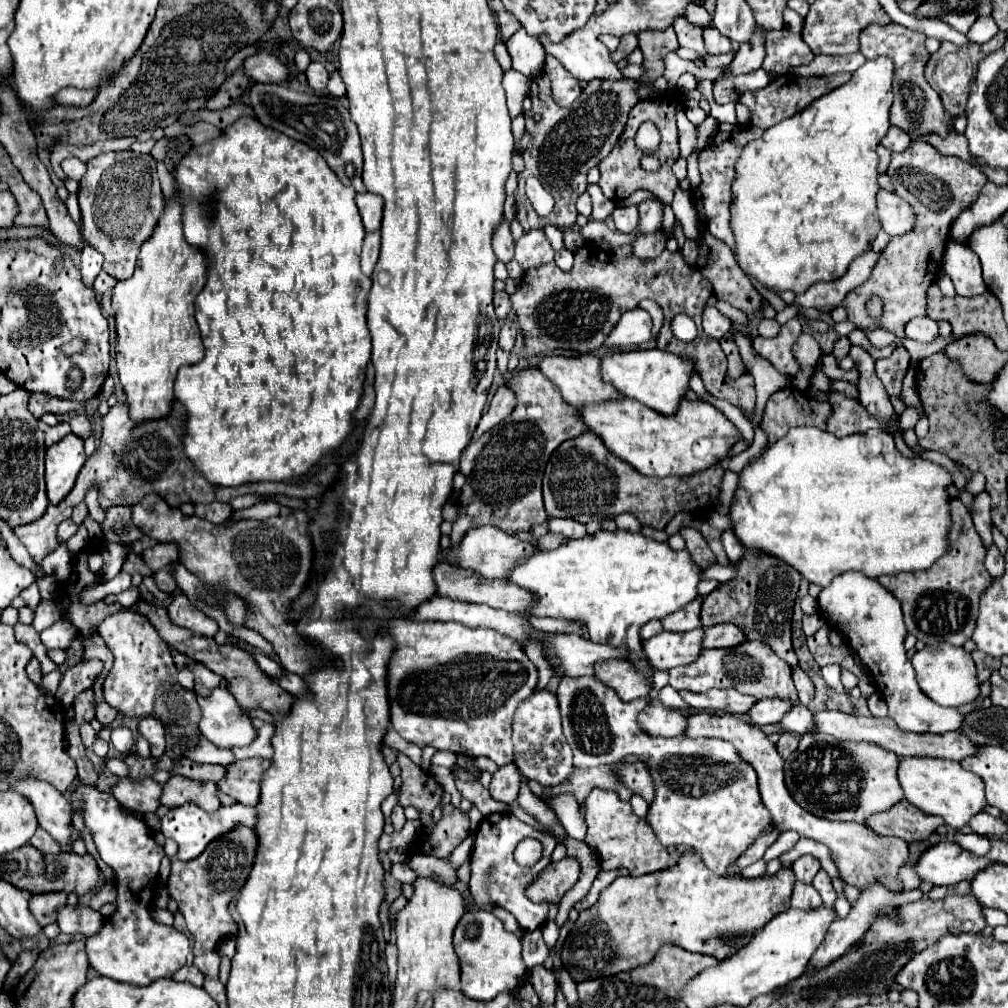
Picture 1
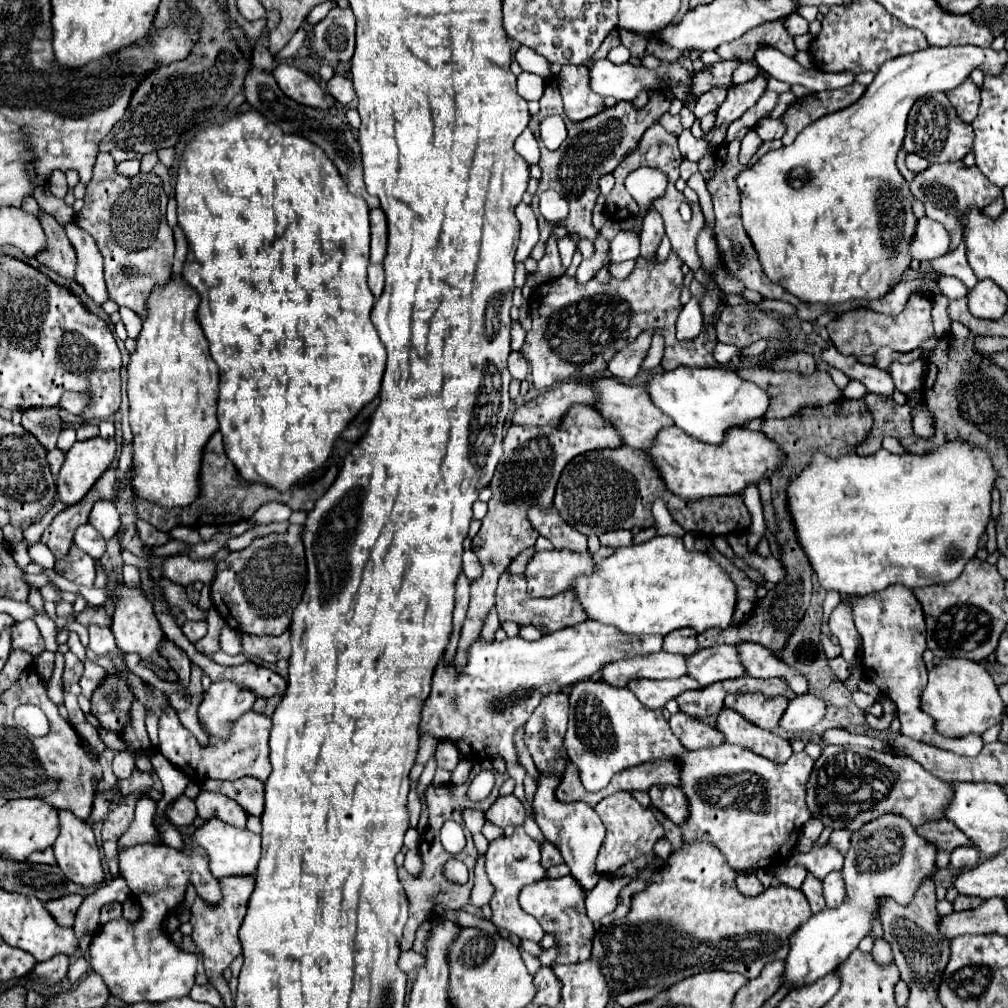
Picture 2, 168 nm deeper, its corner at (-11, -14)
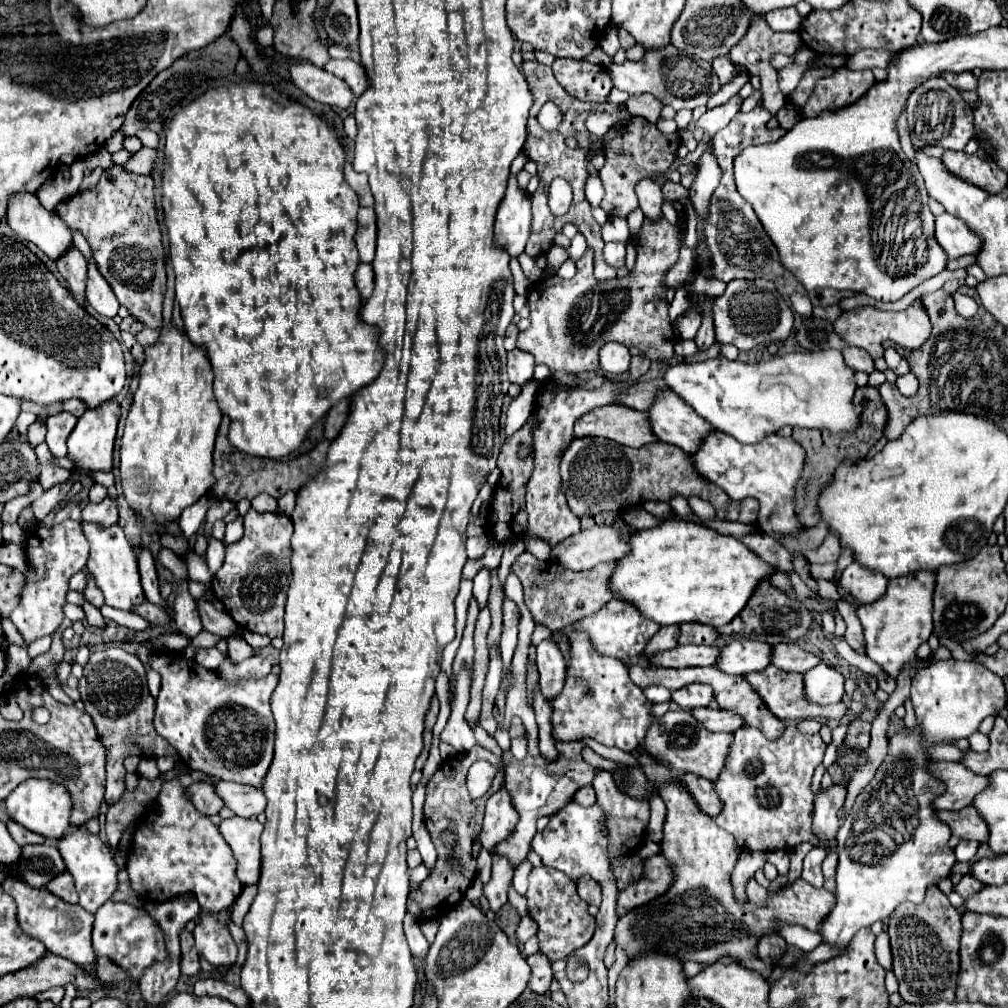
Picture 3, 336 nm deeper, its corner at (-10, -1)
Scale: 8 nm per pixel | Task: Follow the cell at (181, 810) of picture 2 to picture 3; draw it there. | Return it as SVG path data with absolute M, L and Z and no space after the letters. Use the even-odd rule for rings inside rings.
M192 783L186 787L186 797L202 815L216 815L224 807L224 803L214 795L214 785L210 783Z

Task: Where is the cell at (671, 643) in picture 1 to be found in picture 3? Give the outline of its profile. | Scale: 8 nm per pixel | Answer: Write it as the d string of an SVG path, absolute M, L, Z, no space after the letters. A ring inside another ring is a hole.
M732 639L720 647L716 669L730 675L746 675L750 671L760 671L770 665L770 645L754 639Z

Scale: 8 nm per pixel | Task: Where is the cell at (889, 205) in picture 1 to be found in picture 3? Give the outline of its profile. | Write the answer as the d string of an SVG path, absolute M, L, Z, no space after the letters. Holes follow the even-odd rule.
M942 213L936 217L934 235L938 245L950 259L978 253L978 237L974 237L972 231L968 231L968 227L950 213Z

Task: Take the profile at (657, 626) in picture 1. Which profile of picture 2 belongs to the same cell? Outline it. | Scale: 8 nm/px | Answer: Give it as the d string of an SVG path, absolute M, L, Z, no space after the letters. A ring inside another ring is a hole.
M595 620L545 634L535 642L523 638L507 638L503 642L475 640L467 652L467 666L457 674L455 666L439 662L431 696L421 712L421 734L429 732L439 740L451 740L465 758L483 760L501 754L507 762L507 774L515 778L515 796L525 804L527 816L533 816L523 792L525 770L517 762L513 734L525 724L541 698L549 692L569 688L571 684L599 676L603 664L631 656L647 656L659 652L663 636L629 636Z

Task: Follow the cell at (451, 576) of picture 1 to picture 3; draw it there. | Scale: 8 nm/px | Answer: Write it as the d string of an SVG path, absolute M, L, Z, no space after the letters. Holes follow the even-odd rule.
M528 551L516 557L510 571L522 581L524 585L524 603L530 609L534 621L538 625L548 627L550 631L558 631L566 623L574 619L582 619L586 615L596 613L602 605L606 605L614 595L610 595L610 587L606 587L610 571L614 571L614 563L600 563L590 571L574 573L558 567L554 561L540 561Z

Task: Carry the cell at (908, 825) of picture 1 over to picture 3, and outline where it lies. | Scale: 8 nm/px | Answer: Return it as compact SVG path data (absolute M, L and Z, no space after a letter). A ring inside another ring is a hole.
M964 807L960 811L938 811L938 819L946 823L952 831L952 837L948 841L952 849L962 839L974 839L978 843L986 841L986 823L978 819L978 813L974 811L974 807Z

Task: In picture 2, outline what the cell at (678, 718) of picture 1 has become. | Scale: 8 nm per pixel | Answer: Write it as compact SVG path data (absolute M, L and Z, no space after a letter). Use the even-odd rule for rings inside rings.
M683 712L673 714L669 720L669 726L687 750L713 748L725 742L725 736L715 726L693 716L685 716Z

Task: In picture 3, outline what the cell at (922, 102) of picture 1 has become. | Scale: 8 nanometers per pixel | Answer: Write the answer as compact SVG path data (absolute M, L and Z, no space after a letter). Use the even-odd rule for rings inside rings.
M934 77L926 81L914 95L910 95L910 103L906 105L908 113L908 127L914 147L926 147L936 145L942 149L962 151L966 143L974 137L974 117L968 103L962 99L962 95L950 87L942 77Z

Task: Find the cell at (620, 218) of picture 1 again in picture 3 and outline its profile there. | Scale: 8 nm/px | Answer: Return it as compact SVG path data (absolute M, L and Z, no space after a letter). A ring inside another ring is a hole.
M606 243L604 259L612 267L622 267L624 265L624 255L626 255L626 245L624 243Z

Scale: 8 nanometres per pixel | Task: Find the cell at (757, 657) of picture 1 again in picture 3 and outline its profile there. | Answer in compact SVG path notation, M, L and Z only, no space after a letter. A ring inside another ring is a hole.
M692 683L682 689L672 691L672 701L678 703L682 709L694 709L694 707L708 707L714 699L714 689L710 685Z

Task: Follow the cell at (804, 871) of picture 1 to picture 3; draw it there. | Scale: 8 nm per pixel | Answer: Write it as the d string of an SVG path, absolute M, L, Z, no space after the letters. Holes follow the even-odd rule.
M832 785L830 789L820 789L820 793L816 795L814 801L814 827L812 833L820 839L820 841L834 841L836 839L836 831L840 827L840 819L838 819L838 809L844 803L844 795L846 789L842 785Z

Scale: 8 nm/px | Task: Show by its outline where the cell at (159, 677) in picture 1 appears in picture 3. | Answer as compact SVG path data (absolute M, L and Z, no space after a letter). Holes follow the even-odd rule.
M82 523L82 529L90 541L90 559L88 569L96 577L96 585L102 589L106 605L120 609L120 611L132 611L134 607L142 605L146 601L142 593L140 573L138 573L138 559L130 547L130 543L124 537L124 531L120 525L112 527L98 527L94 523Z

